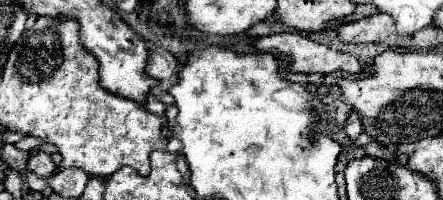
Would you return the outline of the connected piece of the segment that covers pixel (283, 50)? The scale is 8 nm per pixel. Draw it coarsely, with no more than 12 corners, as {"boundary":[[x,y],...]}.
{"boundary":[[275,33],[259,51],[289,59],[295,73],[361,73],[351,53],[331,49],[305,33]]}

